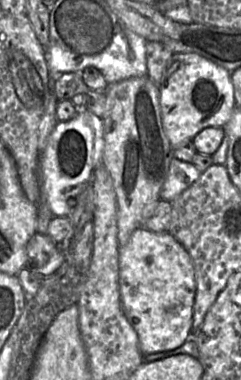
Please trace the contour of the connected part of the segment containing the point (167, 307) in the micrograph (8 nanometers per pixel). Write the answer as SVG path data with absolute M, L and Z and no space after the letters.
M139 227L131 234L127 244L119 247L119 286L120 297L124 312L138 335L140 350L144 355L176 349L191 337L194 314L194 301L196 295L196 279L194 265L190 255L182 246L182 244L169 232L156 233L144 227Z

